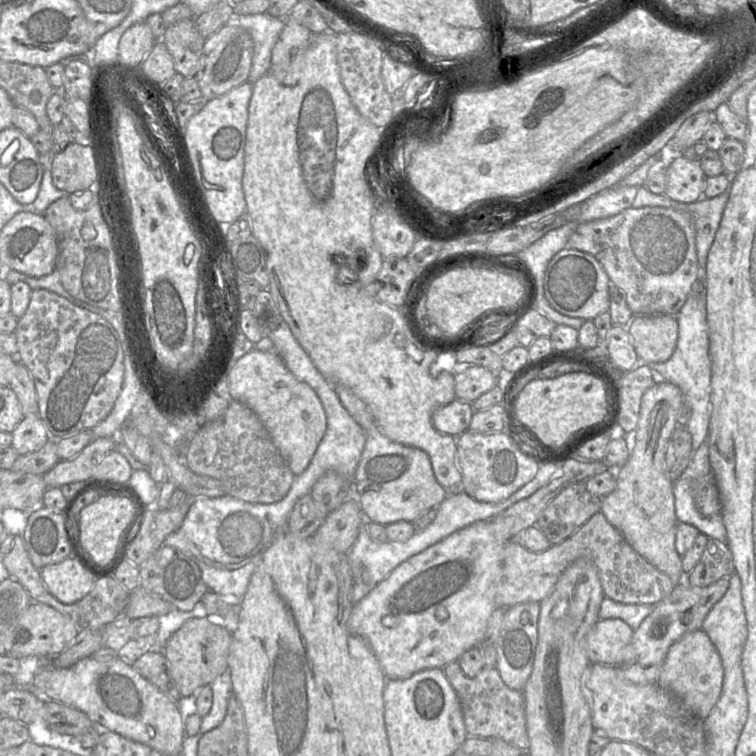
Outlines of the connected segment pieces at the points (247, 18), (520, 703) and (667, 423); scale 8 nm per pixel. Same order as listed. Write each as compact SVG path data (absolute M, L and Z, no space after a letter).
M234 13L227 25L240 25L249 32L253 40L252 65L247 81L254 84L270 69L272 48L285 26L285 18L273 17L268 13L253 15Z
M458 661L451 662L442 669L459 698L468 736L500 738L520 749L529 749L523 692L510 689L496 667L484 667L474 677L465 675Z
M669 382L654 383L643 394L640 404L640 413L633 448L627 462L615 472L615 489L601 497L600 512L606 520L615 527L627 543L640 556L646 559L659 571L669 576L675 584L684 581L682 556L675 548L676 526L678 524L674 508L674 482L666 474L665 453L667 444L673 431L677 427L676 416L683 405L683 394L679 387Z

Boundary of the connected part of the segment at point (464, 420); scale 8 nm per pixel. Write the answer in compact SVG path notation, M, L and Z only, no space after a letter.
M455 399L434 411L432 424L439 432L457 437L469 429L474 411L473 401Z

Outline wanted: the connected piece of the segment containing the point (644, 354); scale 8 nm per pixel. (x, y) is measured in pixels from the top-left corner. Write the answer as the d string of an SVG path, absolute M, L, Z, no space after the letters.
M634 315L627 331L637 357L647 364L667 361L677 344L678 323L675 315Z

